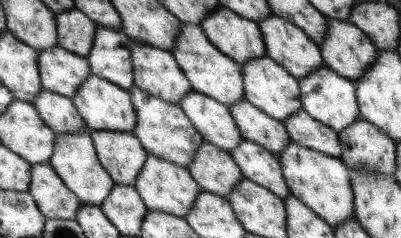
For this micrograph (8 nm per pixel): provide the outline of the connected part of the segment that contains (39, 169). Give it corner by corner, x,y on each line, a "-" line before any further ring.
49,163
30,165
27,193
32,196
46,219
73,221
80,201
69,192

